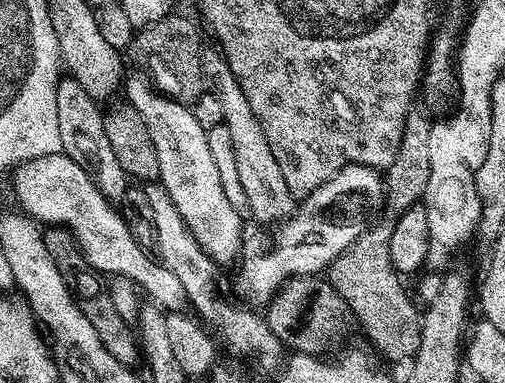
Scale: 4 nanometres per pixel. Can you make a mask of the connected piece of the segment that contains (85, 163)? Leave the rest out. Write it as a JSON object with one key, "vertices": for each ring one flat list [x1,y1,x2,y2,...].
{"vertices":[[69,76,59,77,56,84,56,124,60,124,61,153,66,154,80,168,89,172,102,195,111,200,121,200,128,185,126,170,116,160,108,132,104,132,104,110,88,92,84,92,80,80]]}

